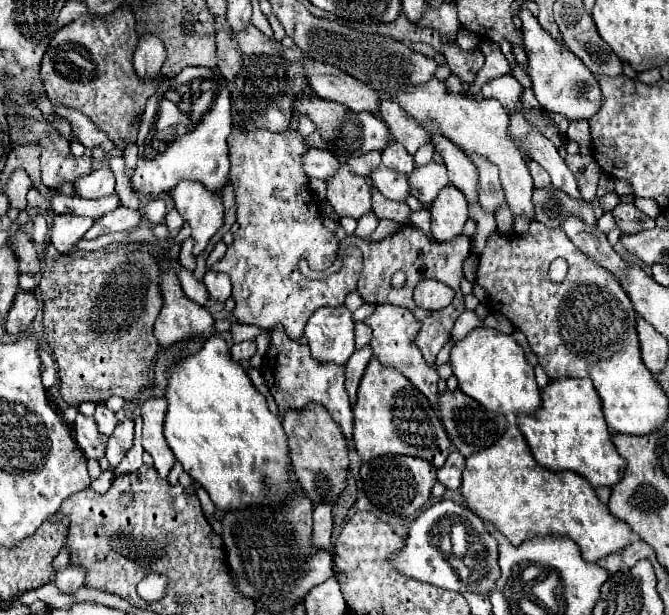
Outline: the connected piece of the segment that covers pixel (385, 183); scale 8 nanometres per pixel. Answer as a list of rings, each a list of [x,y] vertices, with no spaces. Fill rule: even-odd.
[[[382,164],[378,168],[374,168],[368,178],[370,178],[372,186],[378,188],[390,200],[404,202],[406,196],[410,196],[410,186],[408,186],[406,176],[400,172],[392,172],[392,170],[384,168]]]

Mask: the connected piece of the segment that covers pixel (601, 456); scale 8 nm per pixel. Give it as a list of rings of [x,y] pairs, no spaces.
[[[564,378],[564,380],[550,380],[548,386],[544,390],[540,390],[542,396],[542,404],[540,408],[532,414],[532,416],[518,416],[518,428],[524,434],[534,460],[548,468],[548,470],[574,470],[580,476],[584,476],[594,488],[598,486],[614,486],[620,478],[622,478],[622,470],[626,470],[626,462],[624,458],[616,452],[612,440],[610,440],[610,432],[600,408],[600,396],[594,392],[592,380],[588,378]]]

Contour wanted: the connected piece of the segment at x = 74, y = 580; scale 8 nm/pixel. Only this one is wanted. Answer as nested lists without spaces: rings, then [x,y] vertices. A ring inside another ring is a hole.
[[[68,564],[68,566],[62,568],[60,572],[56,572],[54,584],[58,586],[60,592],[64,592],[64,594],[74,594],[80,586],[84,586],[84,578],[86,578],[86,568]]]

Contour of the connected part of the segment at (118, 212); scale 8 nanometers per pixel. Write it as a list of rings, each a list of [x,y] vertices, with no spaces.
[[[118,206],[116,210],[98,218],[96,224],[92,224],[92,228],[86,232],[84,238],[94,240],[94,238],[98,238],[102,234],[108,234],[108,232],[130,232],[136,226],[140,226],[140,222],[142,222],[142,216],[140,216],[138,210]]]

